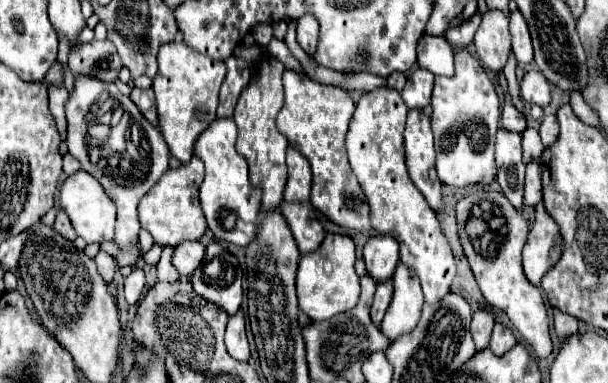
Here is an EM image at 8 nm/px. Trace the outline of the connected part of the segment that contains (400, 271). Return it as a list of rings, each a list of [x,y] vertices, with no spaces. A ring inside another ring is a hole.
[[[401,260],[393,272],[393,284],[395,284],[393,302],[381,322],[381,330],[383,334],[387,334],[389,340],[395,340],[399,334],[407,330],[413,330],[415,322],[419,320],[421,306],[425,304],[417,274]]]

